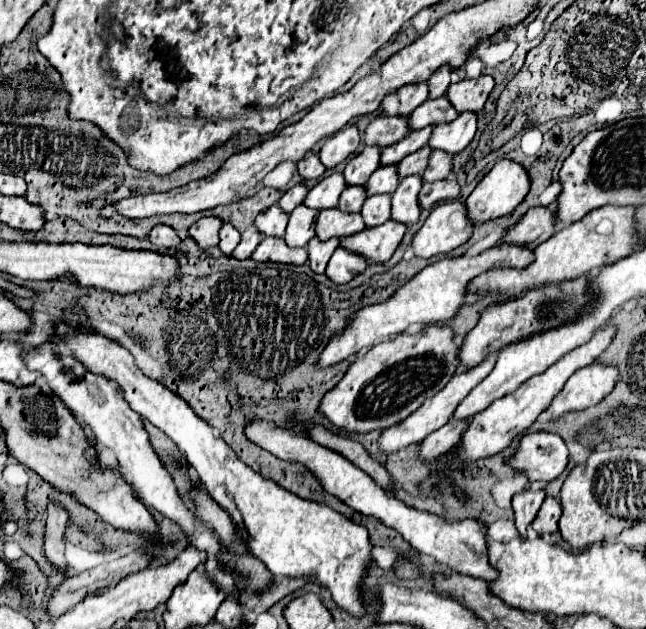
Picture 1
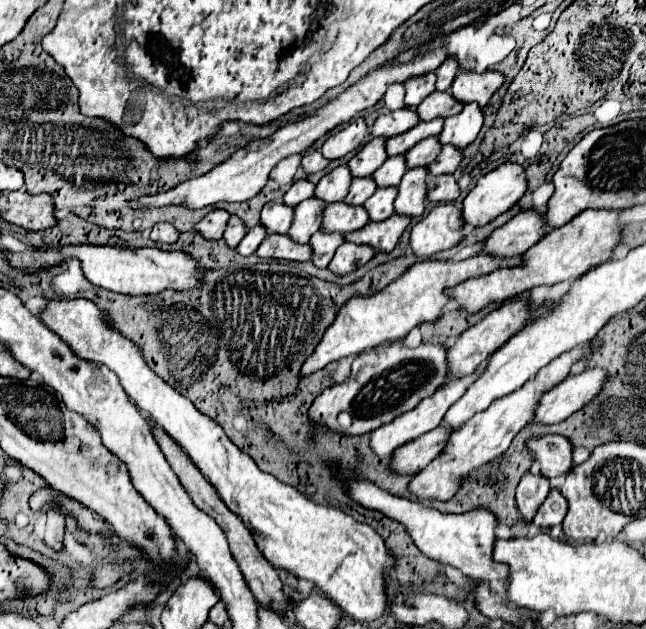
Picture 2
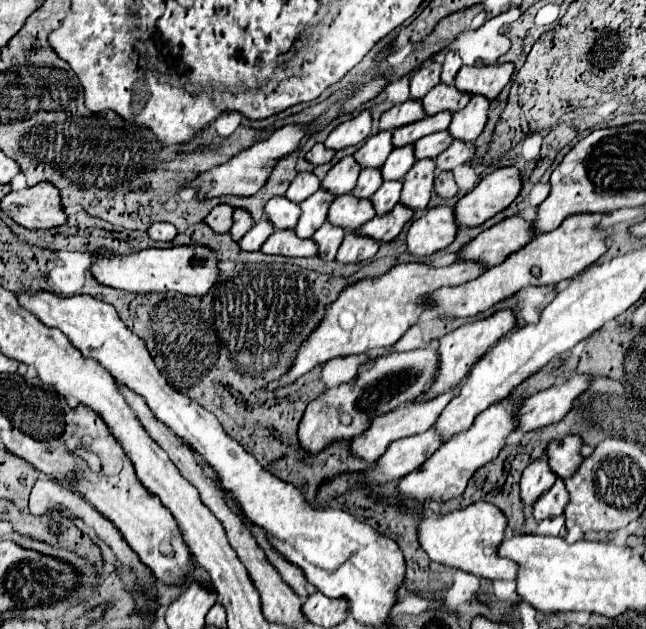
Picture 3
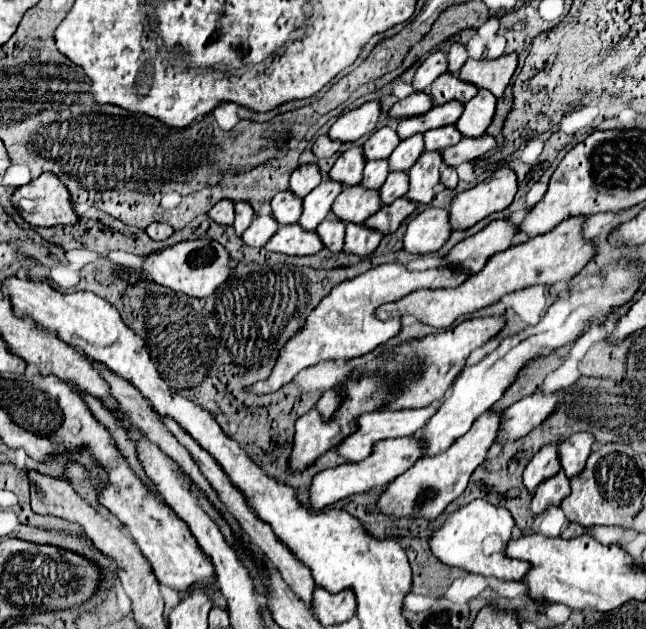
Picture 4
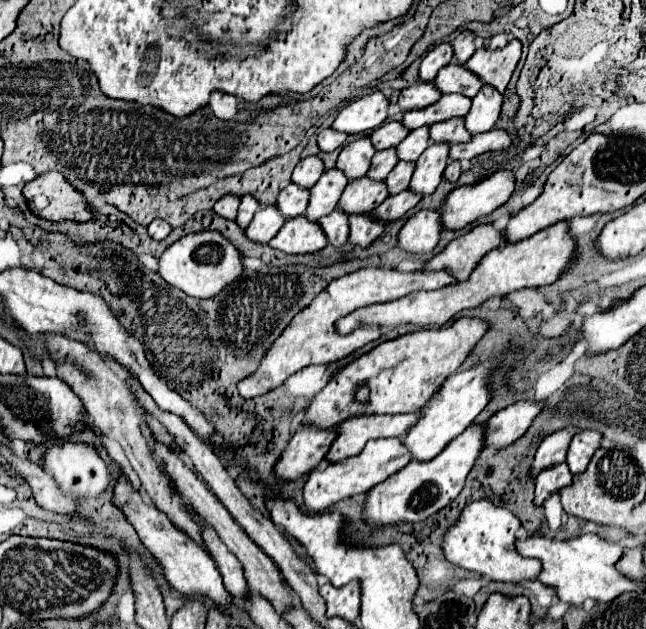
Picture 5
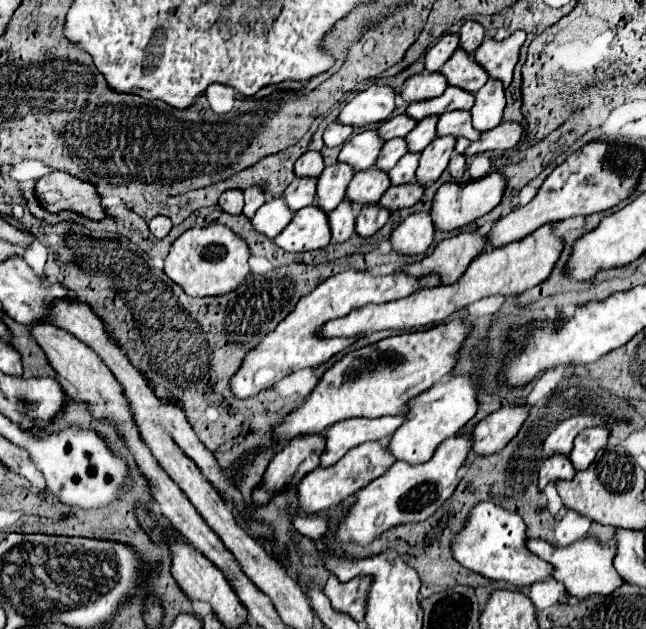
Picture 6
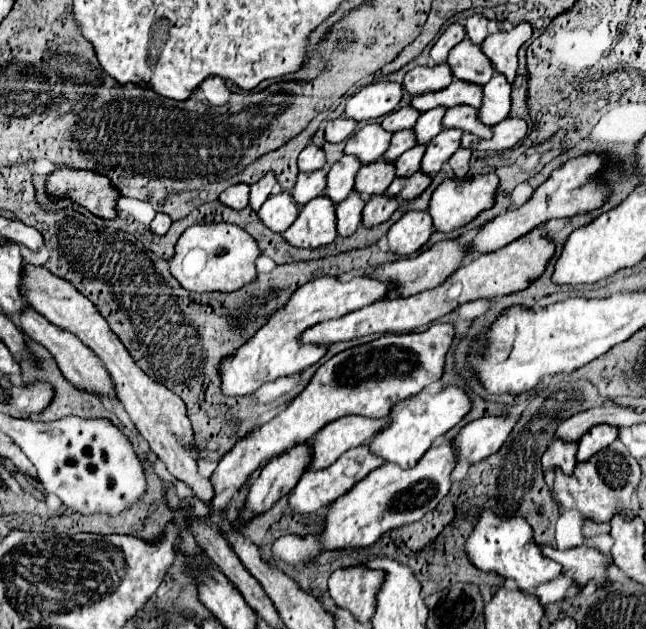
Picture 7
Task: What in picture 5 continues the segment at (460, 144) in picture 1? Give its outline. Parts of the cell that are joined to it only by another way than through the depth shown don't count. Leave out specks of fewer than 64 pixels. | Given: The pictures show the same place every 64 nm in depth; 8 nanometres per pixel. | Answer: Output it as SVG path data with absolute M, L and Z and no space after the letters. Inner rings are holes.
M484 84L480 92L472 98L472 108L466 114L468 130L472 134L492 130L500 118L500 108L502 108L502 94L496 88L490 88L490 84Z

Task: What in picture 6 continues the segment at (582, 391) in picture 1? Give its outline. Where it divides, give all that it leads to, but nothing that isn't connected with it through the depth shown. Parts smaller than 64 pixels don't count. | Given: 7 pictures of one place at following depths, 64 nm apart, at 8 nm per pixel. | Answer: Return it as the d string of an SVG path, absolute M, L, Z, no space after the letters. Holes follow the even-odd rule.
M500 408L472 428L472 456L490 456L508 444L528 418L526 408Z

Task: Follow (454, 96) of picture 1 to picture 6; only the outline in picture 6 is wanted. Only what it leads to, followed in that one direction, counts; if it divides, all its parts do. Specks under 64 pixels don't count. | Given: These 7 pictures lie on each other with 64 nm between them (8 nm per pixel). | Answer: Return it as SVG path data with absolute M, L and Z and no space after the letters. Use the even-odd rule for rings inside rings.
M516 30L512 36L508 36L504 40L486 36L484 42L480 44L480 48L474 52L474 56L476 56L476 60L480 60L480 64L484 64L490 78L502 80L502 84L508 88L512 82L514 66L518 62L518 52L520 52L520 46L524 44L524 40L526 40L524 30Z

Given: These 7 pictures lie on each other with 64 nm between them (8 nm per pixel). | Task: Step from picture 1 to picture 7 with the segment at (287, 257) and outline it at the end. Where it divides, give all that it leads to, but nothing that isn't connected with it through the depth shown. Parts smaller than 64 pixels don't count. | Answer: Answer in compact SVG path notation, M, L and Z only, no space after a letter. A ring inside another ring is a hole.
M318 196L302 206L296 222L282 234L292 246L316 248L336 238L336 204L328 196Z

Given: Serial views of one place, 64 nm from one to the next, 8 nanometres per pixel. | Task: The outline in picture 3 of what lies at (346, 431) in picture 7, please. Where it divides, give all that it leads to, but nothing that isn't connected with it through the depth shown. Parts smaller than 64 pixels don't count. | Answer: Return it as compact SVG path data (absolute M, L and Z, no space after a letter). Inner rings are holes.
M454 388L452 392L446 392L444 396L436 396L436 400L406 404L406 406L400 406L400 408L396 408L396 410L392 410L392 412L382 414L382 416L370 418L368 430L362 432L360 436L352 438L348 450L352 452L352 456L358 456L358 458L362 458L362 460L366 460L366 462L374 462L392 440L400 440L400 438L406 438L406 436L414 436L414 434L420 434L420 432L432 428L432 424L436 422L436 416L440 416L440 412L444 410L444 406L448 404L448 400L450 400L456 392L458 392L458 388Z

